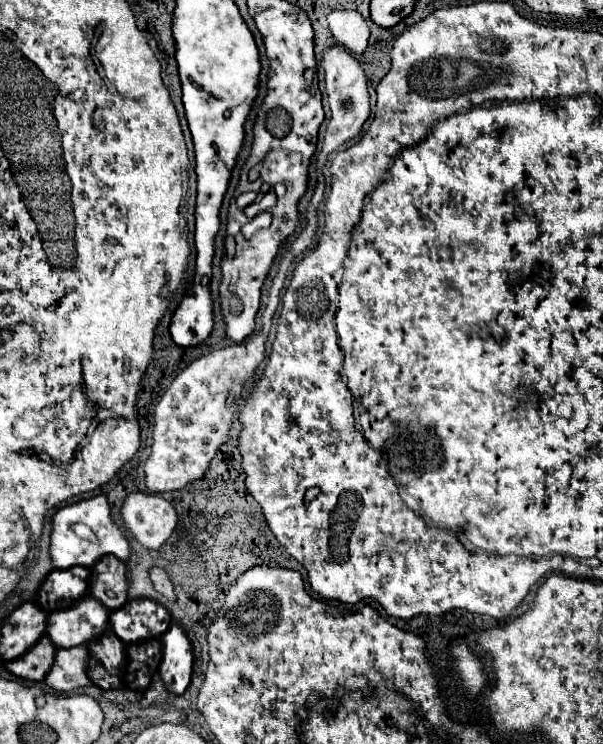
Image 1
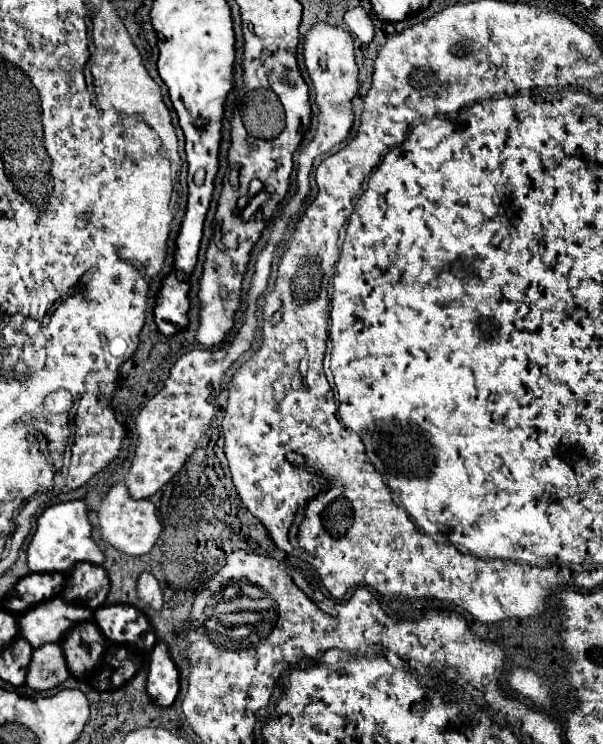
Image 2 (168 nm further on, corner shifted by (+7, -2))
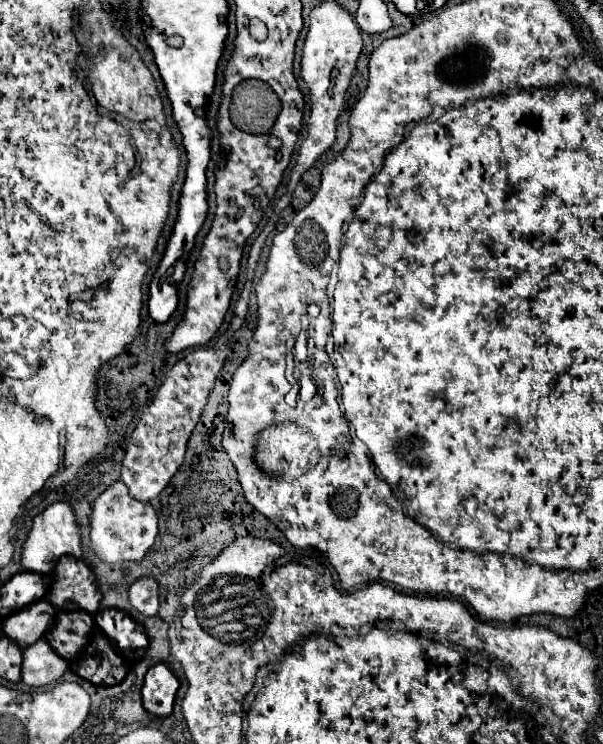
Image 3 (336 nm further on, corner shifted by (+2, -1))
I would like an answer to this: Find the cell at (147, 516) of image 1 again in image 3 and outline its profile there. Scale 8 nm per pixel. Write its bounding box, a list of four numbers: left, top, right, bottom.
[90,482,158,562]

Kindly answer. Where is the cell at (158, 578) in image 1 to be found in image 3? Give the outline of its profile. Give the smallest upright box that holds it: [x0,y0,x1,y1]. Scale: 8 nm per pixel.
[128,576,160,616]

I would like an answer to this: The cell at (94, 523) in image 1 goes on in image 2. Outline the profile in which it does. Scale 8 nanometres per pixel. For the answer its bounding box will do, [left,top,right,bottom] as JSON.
[27,501,103,573]

